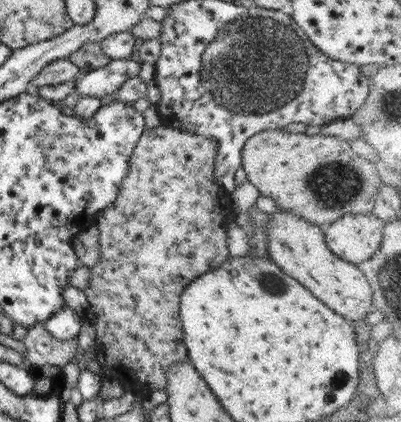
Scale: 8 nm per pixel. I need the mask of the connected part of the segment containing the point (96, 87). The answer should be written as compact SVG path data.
M130 59L110 60L108 65L96 68L75 82L75 90L83 96L103 96L116 92L120 85L139 73L141 66Z

